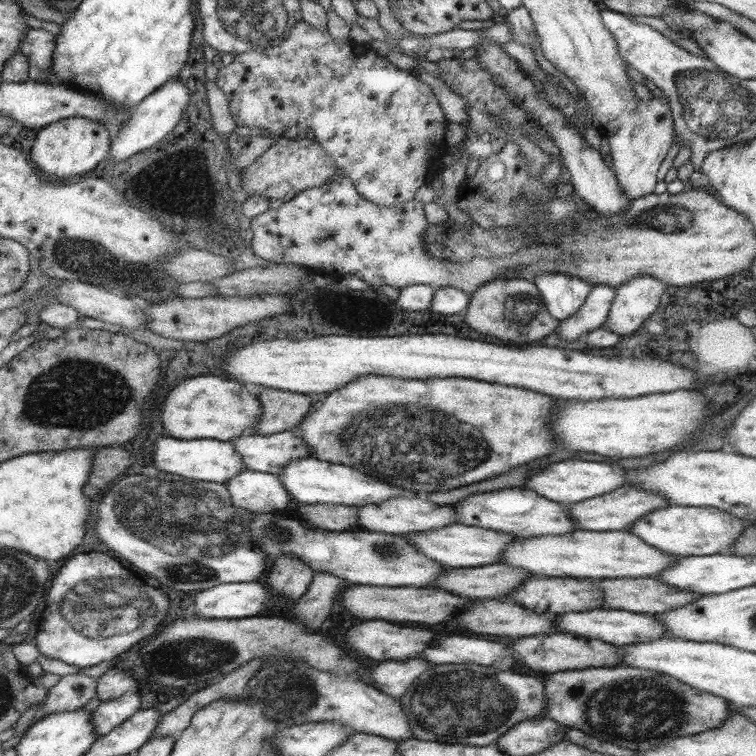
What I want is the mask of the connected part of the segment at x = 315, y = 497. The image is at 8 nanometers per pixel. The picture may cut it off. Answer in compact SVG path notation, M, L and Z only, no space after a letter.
M303 457L295 461L289 461L285 469L277 478L284 484L288 494L301 504L326 504L345 505L358 507L359 505L377 504L381 501L389 500L389 497L410 494L409 490L381 482L380 479L373 478L361 470L355 470L351 466L343 466L337 463L330 463L316 459L315 457Z

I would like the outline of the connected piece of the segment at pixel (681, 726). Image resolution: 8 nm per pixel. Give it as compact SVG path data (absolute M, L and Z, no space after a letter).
M621 664L553 673L545 681L545 695L548 712L544 718L637 753L663 746L676 738L715 729L724 724L732 712L726 700L717 695L687 686L668 675L661 676L655 670Z

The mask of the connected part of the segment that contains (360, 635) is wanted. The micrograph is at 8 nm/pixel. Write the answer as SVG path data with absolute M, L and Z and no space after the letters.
M369 619L367 622L351 626L344 632L343 644L350 652L355 652L358 656L365 656L379 662L387 659L407 661L415 657L415 654L421 653L419 650L425 649L425 644L429 645L429 641L433 641L431 638L437 632L443 632L443 628L431 628L429 632L429 630L417 630L417 628L399 628L399 626L387 624L384 620Z

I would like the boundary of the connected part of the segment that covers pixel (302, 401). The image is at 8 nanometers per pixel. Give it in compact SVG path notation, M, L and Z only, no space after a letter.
M264 387L256 396L264 407L264 412L257 421L257 428L252 431L256 435L292 431L297 424L305 420L309 409L313 409L307 395L304 394Z

